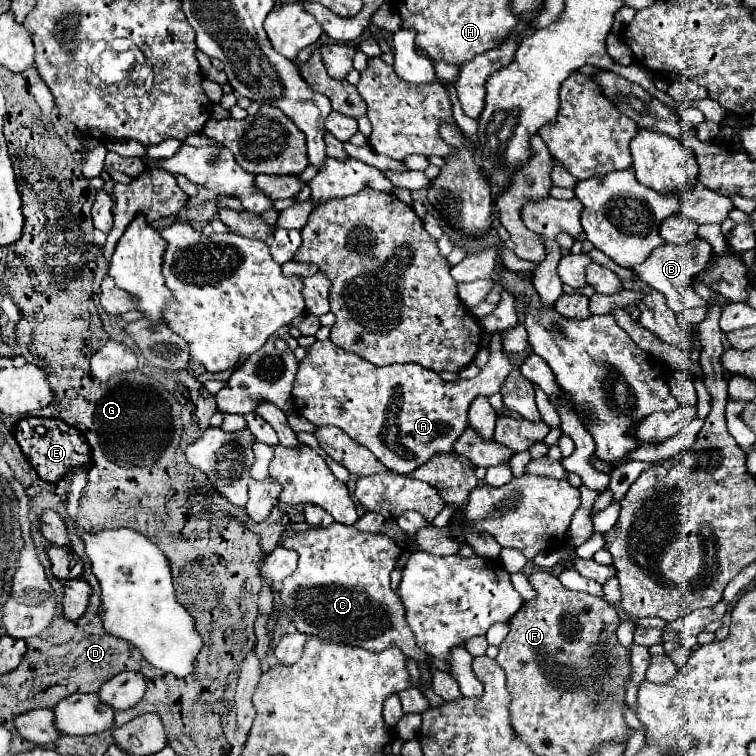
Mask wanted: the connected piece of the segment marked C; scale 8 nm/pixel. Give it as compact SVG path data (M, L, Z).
M334 522L328 528L300 532L298 536L288 538L284 546L296 550L300 556L298 568L284 580L280 590L284 608L300 632L372 652L400 648L406 658L428 664L436 694L446 702L462 698L458 682L448 672L440 672L430 664L428 654L418 650L414 634L404 622L404 606L390 588L390 572L402 550L388 534L360 532L354 526Z

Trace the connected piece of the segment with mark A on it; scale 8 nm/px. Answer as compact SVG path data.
M316 340L310 348L306 348L306 358L300 362L298 378L294 380L292 400L296 414L302 414L314 426L338 426L352 440L366 446L384 466L398 474L408 474L410 470L422 466L426 458L436 452L452 452L452 444L468 426L468 408L470 402L482 394L492 396L500 390L502 382L508 378L512 370L522 366L522 362L532 354L532 346L528 346L520 354L510 354L506 350L492 352L488 364L482 372L472 380L456 380L446 382L434 370L428 370L420 364L390 364L390 366L374 366L368 360L340 350L334 342Z

